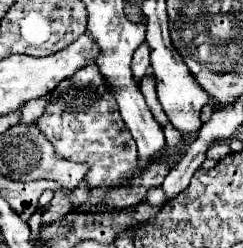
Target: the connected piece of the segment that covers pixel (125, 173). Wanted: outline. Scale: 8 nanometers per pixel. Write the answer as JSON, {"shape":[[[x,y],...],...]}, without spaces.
{"shape":[[[96,63],[82,67],[72,75],[72,79],[66,79],[56,87],[56,91],[50,93],[48,105],[34,127],[54,145],[56,155],[88,165],[88,175],[84,181],[90,185],[90,189],[110,189],[120,183],[128,183],[138,171],[136,143],[126,123],[120,119],[116,95],[110,87],[106,87],[106,79]]]}

